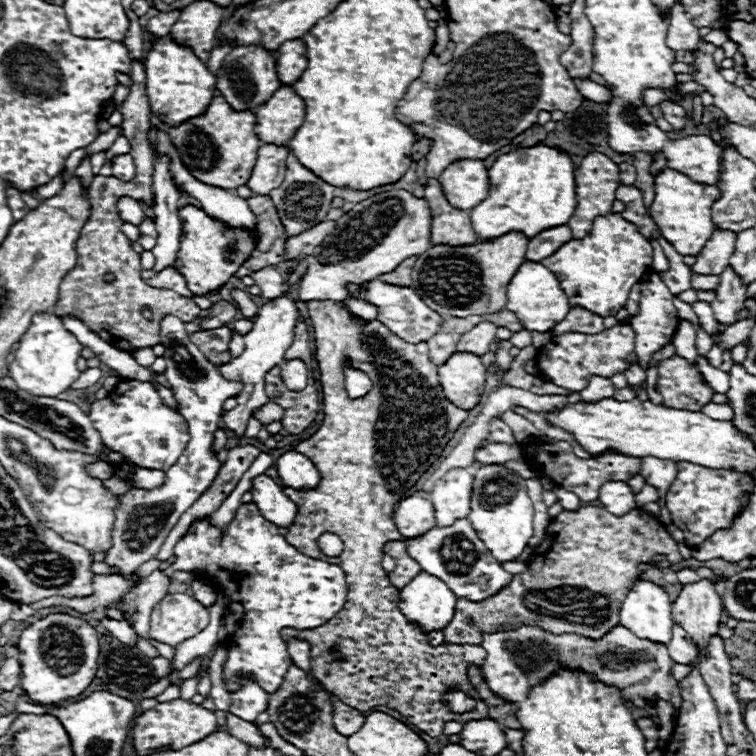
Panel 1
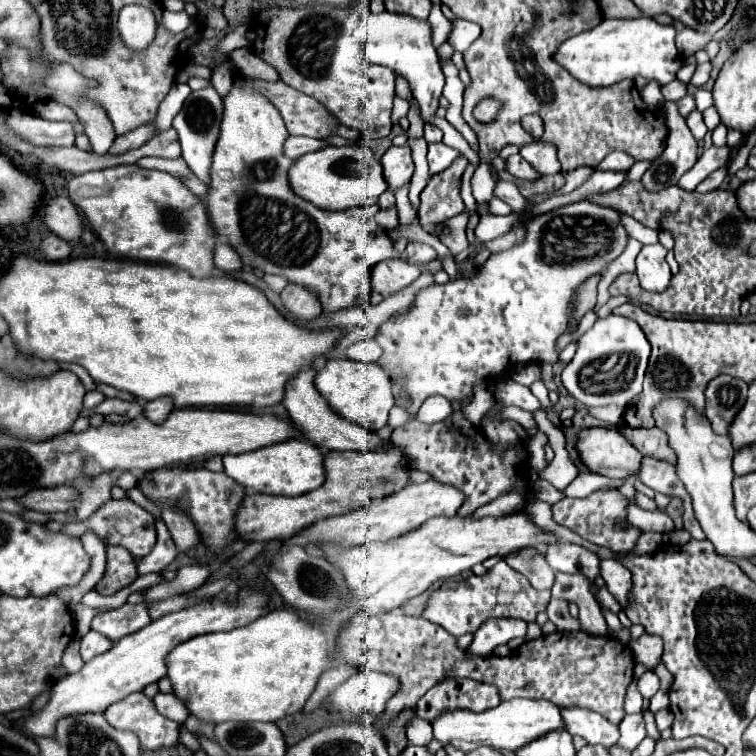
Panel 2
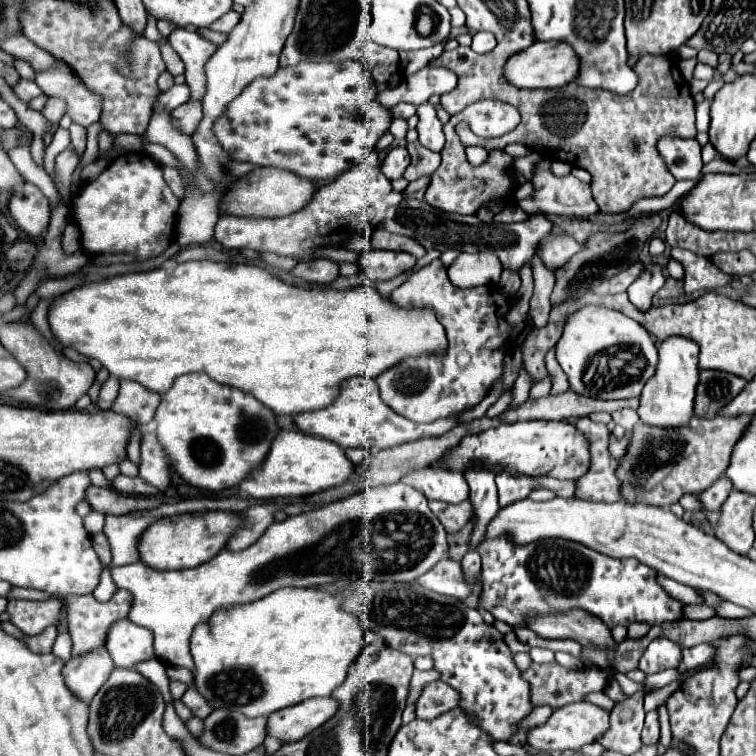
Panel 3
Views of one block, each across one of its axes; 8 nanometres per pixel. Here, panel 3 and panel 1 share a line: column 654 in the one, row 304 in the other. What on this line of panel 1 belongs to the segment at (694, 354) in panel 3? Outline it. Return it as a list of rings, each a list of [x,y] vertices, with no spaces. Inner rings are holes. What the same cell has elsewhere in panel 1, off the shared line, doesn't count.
[[[370,280],[370,282],[364,282],[364,284],[348,284],[348,292],[352,296],[358,296],[360,294],[360,288],[366,288],[366,302],[374,304],[378,308],[378,316],[376,320],[382,322],[384,326],[388,326],[390,332],[394,332],[396,336],[400,336],[402,340],[410,342],[410,344],[418,344],[418,342],[426,342],[430,340],[438,328],[440,328],[440,322],[442,322],[442,316],[434,310],[430,310],[422,298],[418,298],[418,294],[412,290],[412,288],[406,288],[406,286],[392,286],[392,284],[386,284],[382,280]]]

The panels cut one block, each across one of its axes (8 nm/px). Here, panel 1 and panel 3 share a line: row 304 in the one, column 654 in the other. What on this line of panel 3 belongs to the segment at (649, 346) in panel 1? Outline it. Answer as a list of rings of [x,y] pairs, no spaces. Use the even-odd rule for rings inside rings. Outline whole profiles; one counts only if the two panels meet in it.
[[[656,638],[650,642],[646,652],[642,654],[638,668],[644,674],[656,674],[666,668],[676,668],[682,660],[682,648],[668,640],[668,638]]]

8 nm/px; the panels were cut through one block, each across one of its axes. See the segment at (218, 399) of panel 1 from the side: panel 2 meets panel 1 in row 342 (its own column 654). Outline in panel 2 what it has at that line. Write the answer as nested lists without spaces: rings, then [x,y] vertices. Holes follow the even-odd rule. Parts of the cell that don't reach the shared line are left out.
[[[666,102],[662,108],[666,126],[670,130],[672,144],[666,144],[664,152],[652,162],[652,166],[644,172],[642,184],[648,192],[660,192],[680,180],[698,160],[698,144],[690,134],[684,116],[678,112],[674,102]]]

